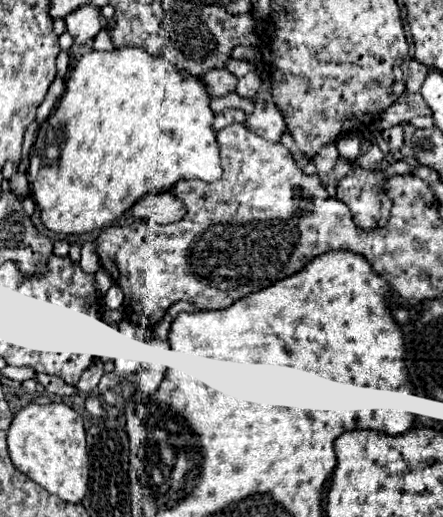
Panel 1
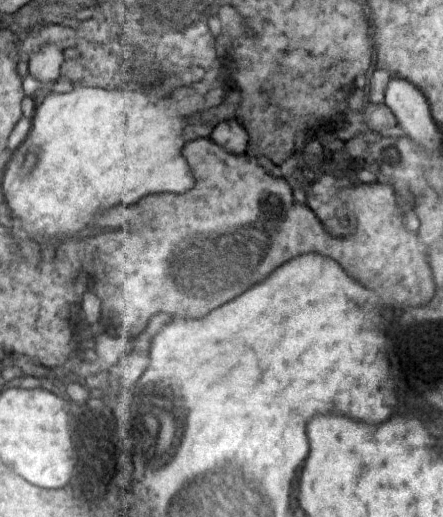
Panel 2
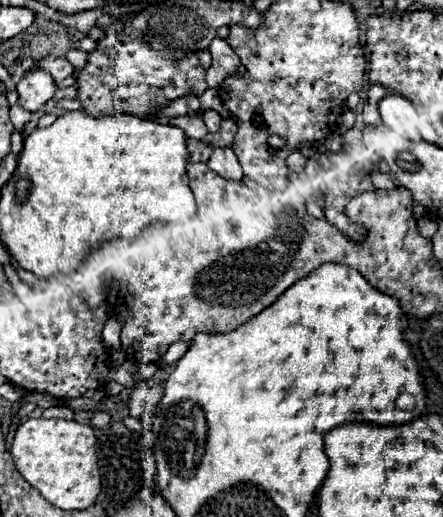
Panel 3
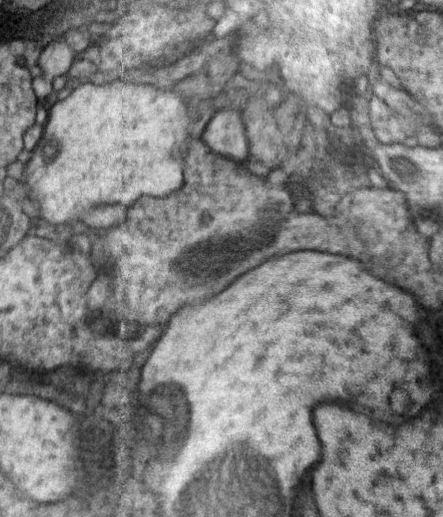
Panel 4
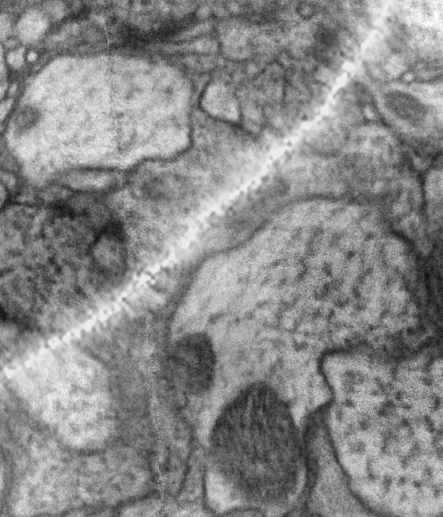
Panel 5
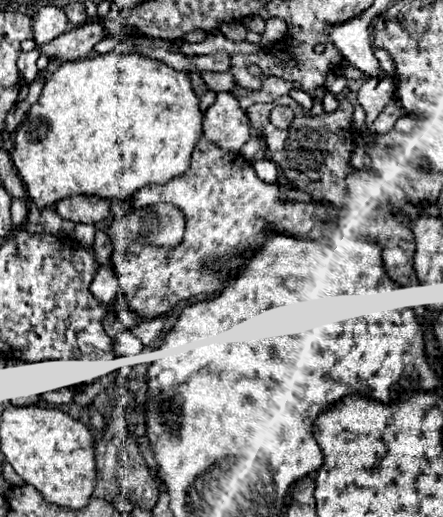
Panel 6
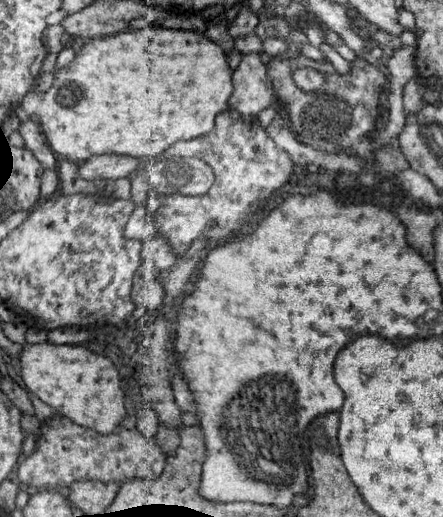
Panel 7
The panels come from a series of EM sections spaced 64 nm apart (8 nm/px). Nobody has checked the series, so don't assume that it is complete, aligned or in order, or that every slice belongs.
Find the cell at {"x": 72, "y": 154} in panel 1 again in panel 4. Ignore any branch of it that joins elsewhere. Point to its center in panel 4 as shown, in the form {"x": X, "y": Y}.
{"x": 99, "y": 145}

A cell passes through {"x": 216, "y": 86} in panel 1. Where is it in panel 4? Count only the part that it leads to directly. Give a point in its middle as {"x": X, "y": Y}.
{"x": 194, "y": 86}

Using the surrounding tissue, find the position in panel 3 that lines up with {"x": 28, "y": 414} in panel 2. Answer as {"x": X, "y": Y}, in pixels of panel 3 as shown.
{"x": 48, "y": 440}

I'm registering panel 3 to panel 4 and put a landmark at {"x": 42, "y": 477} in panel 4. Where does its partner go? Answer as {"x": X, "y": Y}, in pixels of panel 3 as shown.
{"x": 73, "y": 484}

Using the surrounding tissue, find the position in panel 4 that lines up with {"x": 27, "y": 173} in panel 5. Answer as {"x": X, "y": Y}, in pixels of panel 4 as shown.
{"x": 50, "y": 204}

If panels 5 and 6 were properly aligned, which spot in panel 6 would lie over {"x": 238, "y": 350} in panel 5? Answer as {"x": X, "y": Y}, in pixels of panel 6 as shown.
{"x": 217, "y": 418}

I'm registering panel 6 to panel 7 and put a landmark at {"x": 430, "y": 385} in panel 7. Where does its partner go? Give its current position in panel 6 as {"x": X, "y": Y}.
{"x": 414, "y": 439}

